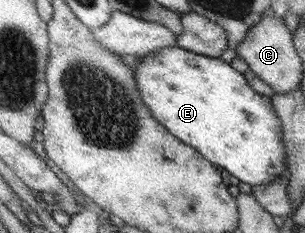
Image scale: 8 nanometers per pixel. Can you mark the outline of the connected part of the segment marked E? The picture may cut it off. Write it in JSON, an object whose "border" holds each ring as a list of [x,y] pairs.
{"border":[[[176,45],[144,56],[135,66],[137,68],[133,68],[136,70],[136,86],[155,118],[176,138],[195,147],[213,165],[226,169],[240,182],[246,182],[252,188],[278,180],[284,173],[284,167],[289,167],[288,150],[284,144],[284,126],[274,110],[271,98],[256,94],[248,86],[242,73],[236,72],[230,64],[219,58],[209,58],[183,50]]]}

